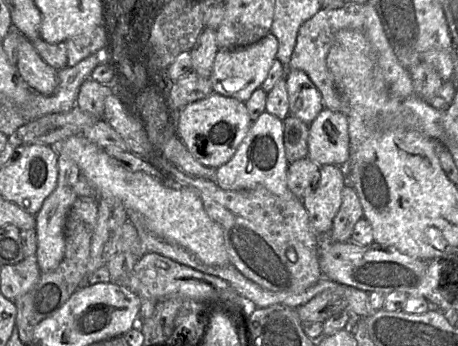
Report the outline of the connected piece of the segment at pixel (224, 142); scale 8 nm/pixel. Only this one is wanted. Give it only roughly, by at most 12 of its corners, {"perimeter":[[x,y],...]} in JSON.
{"perimeter":[[213,92],[170,114],[173,137],[202,165],[227,163],[252,120]]}

